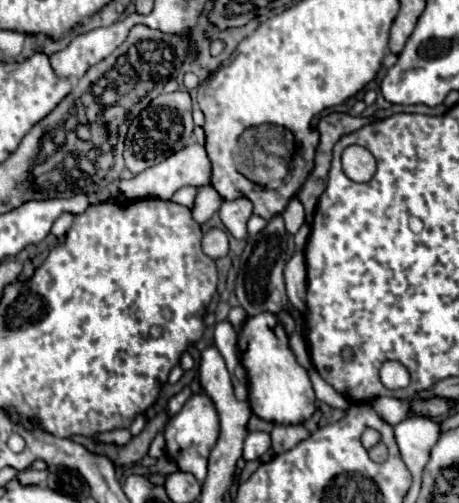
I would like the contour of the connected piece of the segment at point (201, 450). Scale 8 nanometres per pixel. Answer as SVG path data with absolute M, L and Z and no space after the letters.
M192 395L184 403L182 411L178 415L174 415L164 429L168 455L176 461L180 471L192 473L200 483L204 483L208 455L218 441L218 433L220 433L220 417L216 413L216 407L212 405L212 399L206 395Z

